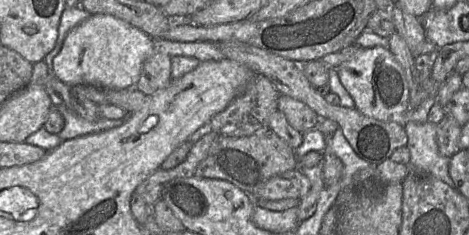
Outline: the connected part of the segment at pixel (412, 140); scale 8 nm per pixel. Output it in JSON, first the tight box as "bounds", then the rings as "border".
{"bounds":[405,121,453,187],"border":[[[409,121],[405,125],[407,147],[410,152],[409,166],[421,175],[433,176],[453,187],[449,175],[451,157],[442,156],[437,144],[437,124]]]}

